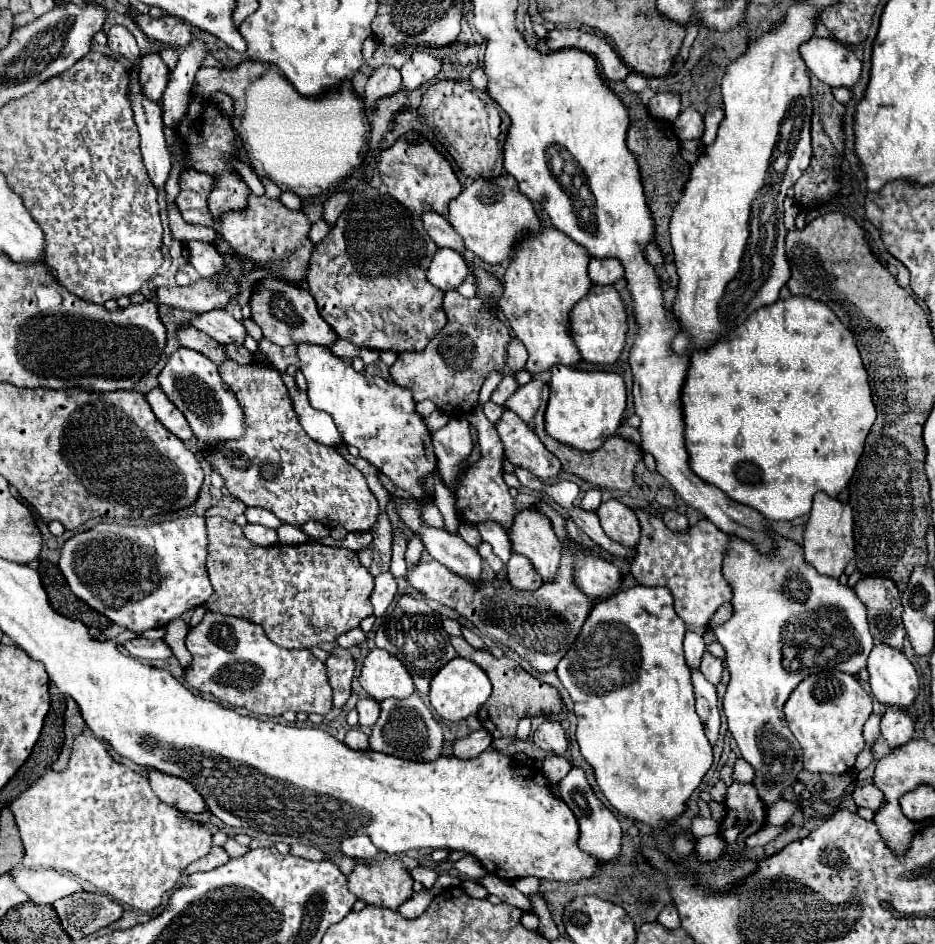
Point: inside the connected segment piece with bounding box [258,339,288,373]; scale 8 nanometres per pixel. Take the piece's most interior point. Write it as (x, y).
(273, 353)

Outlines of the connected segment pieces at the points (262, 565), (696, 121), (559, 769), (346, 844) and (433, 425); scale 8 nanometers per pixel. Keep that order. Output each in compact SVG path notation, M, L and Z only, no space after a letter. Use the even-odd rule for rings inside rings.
M206 517L206 529L208 529L206 565L214 587L214 593L204 603L208 611L248 619L260 625L276 645L286 649L308 649L324 643L336 643L336 639L342 633L360 627L362 619L372 615L370 595L374 589L374 577L358 561L356 553L344 547L326 547L320 543L256 547L254 543L248 543L248 539L244 539L240 525L222 517Z
M688 107L684 109L676 121L674 121L674 129L676 129L676 135L680 141L688 141L688 139L702 139L702 131L704 131L704 117Z
M548 753L546 759L544 759L544 763L542 763L542 773L544 773L544 777L546 777L550 783L558 783L558 781L570 771L570 767L572 767L572 765L570 765L564 757Z
M358 835L358 837L350 837L350 839L344 839L342 845L340 845L340 851L348 857L354 857L354 859L372 859L376 857L378 849L372 845L372 841L366 837L366 835Z
M436 409L436 411L434 411L430 417L426 417L424 421L426 421L426 427L428 427L428 431L430 431L430 433L434 433L436 429L444 427L444 423L446 423L446 415L444 415L444 411Z

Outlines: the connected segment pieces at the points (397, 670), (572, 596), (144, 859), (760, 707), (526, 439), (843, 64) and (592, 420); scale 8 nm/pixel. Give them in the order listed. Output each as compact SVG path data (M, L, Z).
M370 649L364 659L364 667L360 671L360 685L366 689L370 697L376 701L384 701L388 697L404 699L414 693L414 683L406 667L384 649Z
M562 553L562 561L556 573L556 579L552 583L544 583L538 591L518 591L510 583L494 585L482 581L480 585L474 585L446 567L442 567L438 561L418 561L412 567L408 567L406 581L416 587L420 593L424 593L428 599L440 601L452 609L456 609L460 615L470 619L482 637L488 637L500 645L510 647L516 651L522 659L526 659L534 669L538 671L554 671L558 661L566 655L568 647L574 643L592 603L586 599L582 591L576 589L572 583L572 559L568 553Z
M88 733L74 739L72 755L64 771L44 773L10 805L10 809L26 849L24 867L70 871L74 877L92 883L114 901L144 913L160 907L162 895L176 887L182 871L212 849L212 833L202 823L192 821L176 807L162 803L152 793L144 775L114 761L106 745Z
M766 531L766 535L774 545L772 555L758 551L756 545L740 539L738 535L728 535L722 575L732 587L734 615L724 625L716 627L714 635L726 651L726 669L730 671L730 683L722 701L724 715L728 719L728 731L736 739L742 759L746 759L756 771L754 787L758 789L758 795L766 805L770 805L782 797L782 789L792 785L796 775L802 771L802 751L788 731L782 711L792 689L796 689L806 677L826 669L838 669L856 675L866 667L874 639L868 631L866 607L856 597L854 589L840 585L834 577L814 571L814 567L806 563L802 547L792 539L786 539L776 531Z
M504 411L496 431L504 443L504 457L512 465L524 467L540 479L552 479L562 471L556 455L540 443L532 429L514 411Z
M812 37L800 47L800 53L814 77L830 87L854 87L862 75L860 59L842 43Z
M566 365L552 367L550 401L546 407L546 433L578 451L596 451L616 433L626 409L626 385L618 373L580 371Z

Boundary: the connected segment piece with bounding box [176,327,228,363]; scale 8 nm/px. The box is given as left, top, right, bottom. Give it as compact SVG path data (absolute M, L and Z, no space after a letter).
M180 327L180 335L176 335L176 339L180 339L182 347L196 349L196 351L204 353L214 363L222 363L224 359L228 359L226 353L222 351L220 343L216 343L206 333L202 333L202 331L194 329L194 327Z

